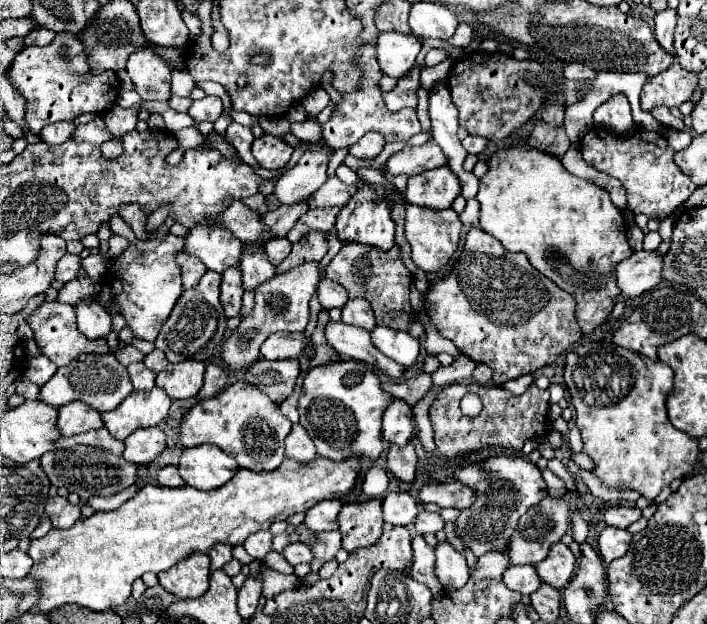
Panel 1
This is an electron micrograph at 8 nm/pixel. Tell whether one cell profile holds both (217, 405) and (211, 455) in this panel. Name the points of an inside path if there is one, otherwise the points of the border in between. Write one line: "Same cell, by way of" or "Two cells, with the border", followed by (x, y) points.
Two cells, with the border (185, 448), (193, 448), (200, 444), (213, 444), (232, 458), (235, 458), (235, 461), (238, 462), (241, 468)

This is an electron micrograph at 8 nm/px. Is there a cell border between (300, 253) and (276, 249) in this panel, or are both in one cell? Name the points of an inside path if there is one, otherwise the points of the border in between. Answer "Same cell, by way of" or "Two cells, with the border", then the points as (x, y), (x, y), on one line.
Two cells, with the border (276, 267), (278, 267), (286, 259), (286, 256), (288, 256), (288, 254), (290, 254), (291, 249), (293, 248), (293, 243)

